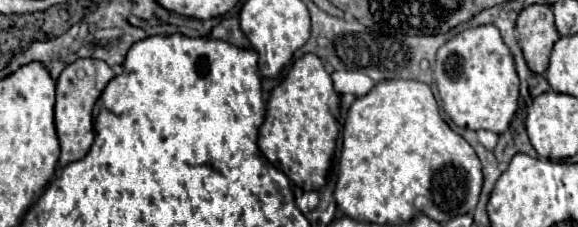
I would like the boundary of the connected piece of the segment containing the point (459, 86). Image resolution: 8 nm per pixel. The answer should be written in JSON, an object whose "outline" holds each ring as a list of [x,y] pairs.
{"outline":[[[497,26],[463,30],[441,46],[437,52],[435,82],[445,114],[461,128],[503,134],[517,112],[519,78],[513,66],[513,56],[509,54]]]}

